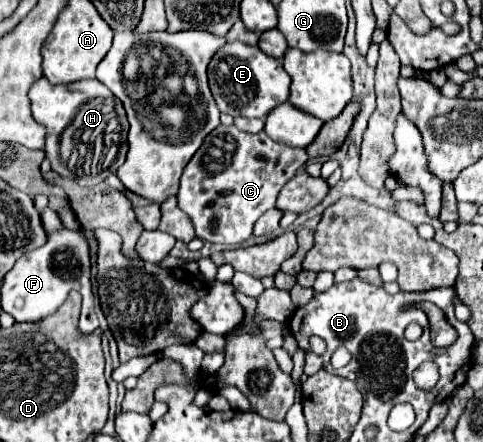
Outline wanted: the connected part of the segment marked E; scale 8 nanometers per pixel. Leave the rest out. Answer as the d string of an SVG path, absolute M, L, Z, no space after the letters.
M239 41L227 43L213 55L207 73L209 73L209 87L213 99L219 105L219 111L229 113L233 117L243 115L265 119L271 109L289 99L291 77L283 69L283 63L279 59L267 57L259 47L251 47Z

